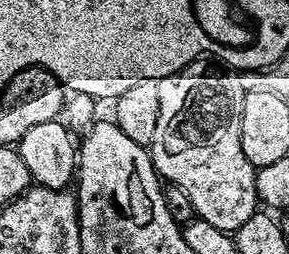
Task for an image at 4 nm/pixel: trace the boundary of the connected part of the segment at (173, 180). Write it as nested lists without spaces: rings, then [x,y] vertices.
[[[200,55],[176,73],[160,77],[159,86],[161,115],[157,115],[157,131],[149,147],[155,172],[164,182],[175,185],[189,195],[189,203],[193,203],[198,220],[213,223],[213,227],[221,227],[221,231],[234,234],[241,223],[245,223],[245,219],[257,212],[257,170],[249,163],[249,159],[245,159],[245,151],[241,151],[241,111],[245,111],[245,95],[248,91],[243,85],[240,70],[232,69],[222,60]]]

